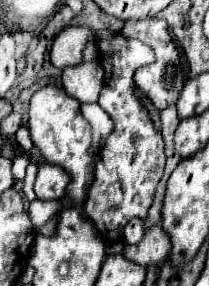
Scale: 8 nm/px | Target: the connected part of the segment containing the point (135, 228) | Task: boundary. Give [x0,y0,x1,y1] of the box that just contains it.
[123,219,145,245]

